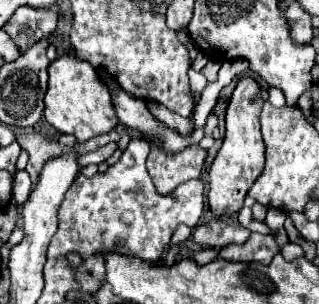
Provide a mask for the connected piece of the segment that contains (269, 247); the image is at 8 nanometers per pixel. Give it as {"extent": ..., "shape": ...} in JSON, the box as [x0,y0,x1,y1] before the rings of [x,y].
{"extent":[218,233,280,265],"shape":[[[252,233],[244,245],[228,245],[218,253],[218,257],[226,259],[226,261],[242,261],[242,263],[258,261],[258,263],[268,265],[278,251],[280,251],[280,247],[276,243],[274,235]]]}

